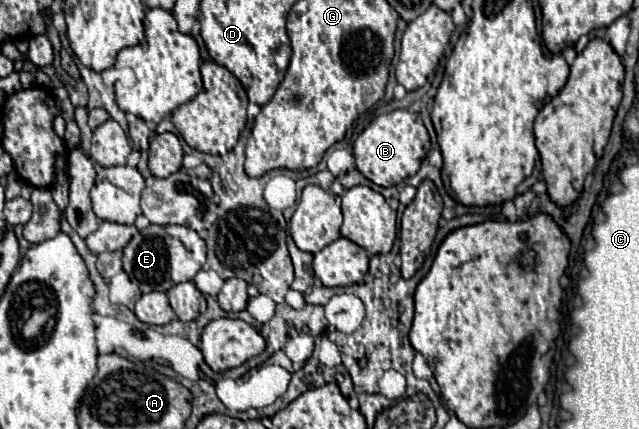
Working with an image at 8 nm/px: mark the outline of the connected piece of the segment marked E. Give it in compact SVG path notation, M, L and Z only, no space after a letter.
M149 224L141 236L133 238L123 250L123 268L141 288L141 292L161 290L167 292L173 284L189 282L205 264L205 242L187 226L157 226Z

